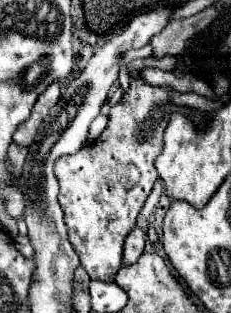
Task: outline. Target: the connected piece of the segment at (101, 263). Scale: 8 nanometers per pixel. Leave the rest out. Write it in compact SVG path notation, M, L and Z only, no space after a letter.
M142 78L132 80L130 90L112 106L108 126L98 140L90 146L82 146L76 154L60 156L54 164L68 238L92 280L110 282L122 266L124 240L136 226L136 216L156 182L154 160L162 152L162 134L170 112L176 110L188 112L198 124L204 120L200 112L170 102L168 88L148 86Z

